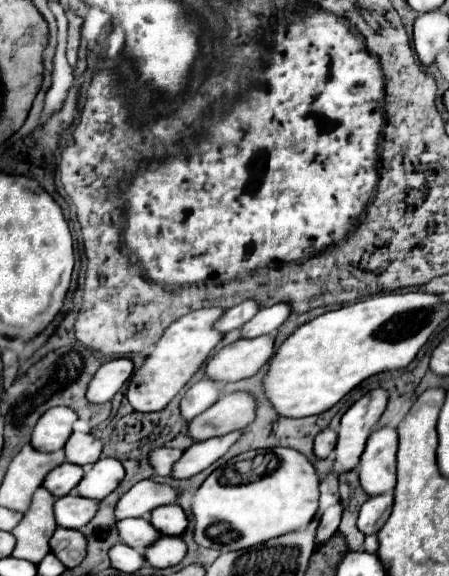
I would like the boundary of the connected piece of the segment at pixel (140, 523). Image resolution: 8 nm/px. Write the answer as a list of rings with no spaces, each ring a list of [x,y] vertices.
[[[129,518],[129,520],[119,520],[117,530],[121,540],[137,550],[145,550],[145,546],[151,546],[157,538],[161,538],[159,530],[153,530],[153,524],[143,518]]]

